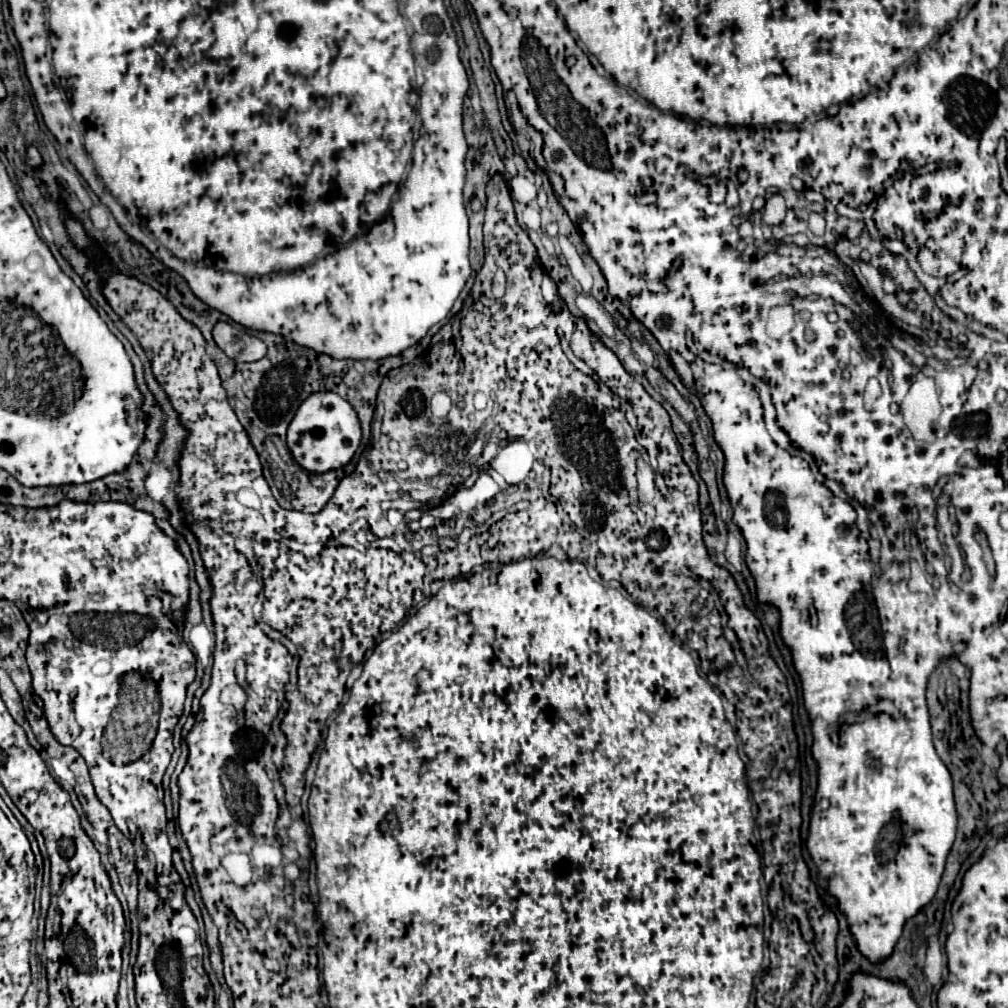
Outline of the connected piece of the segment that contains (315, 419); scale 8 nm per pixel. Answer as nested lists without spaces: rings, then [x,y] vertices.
[[[315,392],[297,410],[287,428],[287,448],[293,460],[307,472],[323,474],[343,468],[355,454],[361,440],[361,426],[353,406],[335,392]]]

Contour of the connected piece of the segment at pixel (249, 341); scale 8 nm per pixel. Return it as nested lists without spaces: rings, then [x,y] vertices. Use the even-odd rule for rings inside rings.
[[[217,322],[213,338],[231,360],[261,360],[267,354],[267,346],[259,338],[229,322]]]

